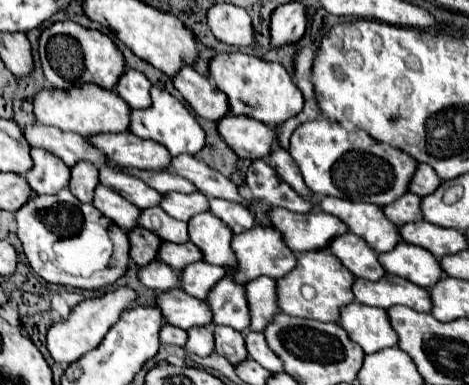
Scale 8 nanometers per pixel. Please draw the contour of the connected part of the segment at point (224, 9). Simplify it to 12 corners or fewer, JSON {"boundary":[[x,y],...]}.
{"boundary":[[220,3],[208,9],[208,25],[222,43],[254,43],[246,9]]}

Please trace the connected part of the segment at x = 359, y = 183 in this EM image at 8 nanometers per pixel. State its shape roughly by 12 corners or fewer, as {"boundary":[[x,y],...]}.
{"boundary":[[300,125],[290,155],[316,195],[380,207],[442,183],[354,125]]}

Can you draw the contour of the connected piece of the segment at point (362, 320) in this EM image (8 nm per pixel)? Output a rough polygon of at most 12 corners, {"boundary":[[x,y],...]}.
{"boundary":[[354,301],[340,325],[368,355],[398,345],[380,307]]}

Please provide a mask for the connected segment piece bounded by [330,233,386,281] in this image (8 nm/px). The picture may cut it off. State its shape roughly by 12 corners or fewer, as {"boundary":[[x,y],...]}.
{"boundary":[[354,233],[332,239],[330,251],[354,277],[386,275],[378,253]]}

